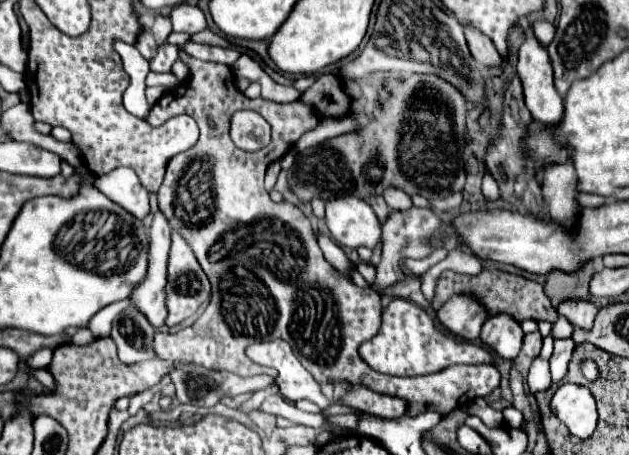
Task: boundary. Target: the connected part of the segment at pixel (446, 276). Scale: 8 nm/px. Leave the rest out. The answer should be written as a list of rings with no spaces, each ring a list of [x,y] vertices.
[[[444,270],[440,274],[438,286],[436,286],[436,298],[434,298],[434,310],[438,310],[444,302],[448,302],[452,296],[456,294],[470,294],[472,298],[476,298],[490,316],[494,314],[510,314],[514,320],[522,322],[522,320],[546,320],[546,322],[556,322],[558,312],[556,308],[552,308],[548,296],[544,294],[542,286],[534,280],[528,280],[520,274],[510,274],[510,272],[502,272],[502,270],[482,270],[476,276],[466,276],[466,274],[458,274],[452,270]]]

